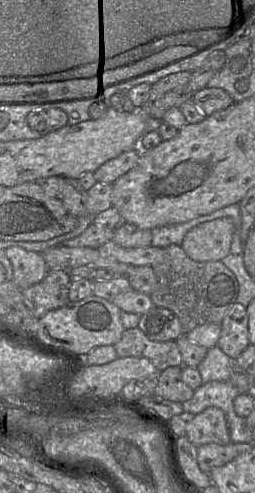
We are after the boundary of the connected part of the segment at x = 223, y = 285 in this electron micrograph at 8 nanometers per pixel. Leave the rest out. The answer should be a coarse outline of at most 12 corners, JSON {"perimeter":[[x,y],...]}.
{"perimeter":[[179,245],[153,267],[154,306],[183,335],[221,324],[237,301],[222,261],[196,262]]}

